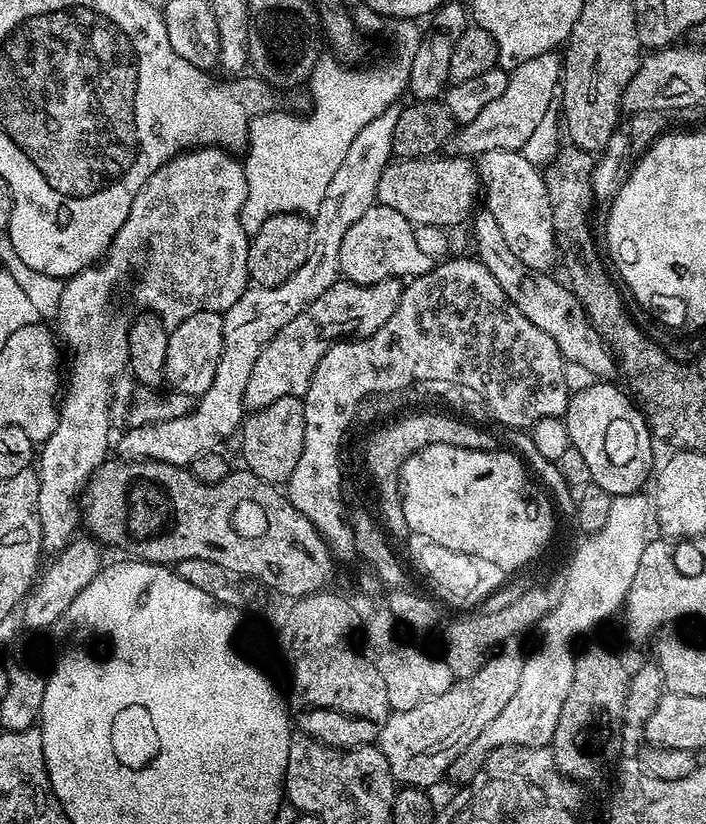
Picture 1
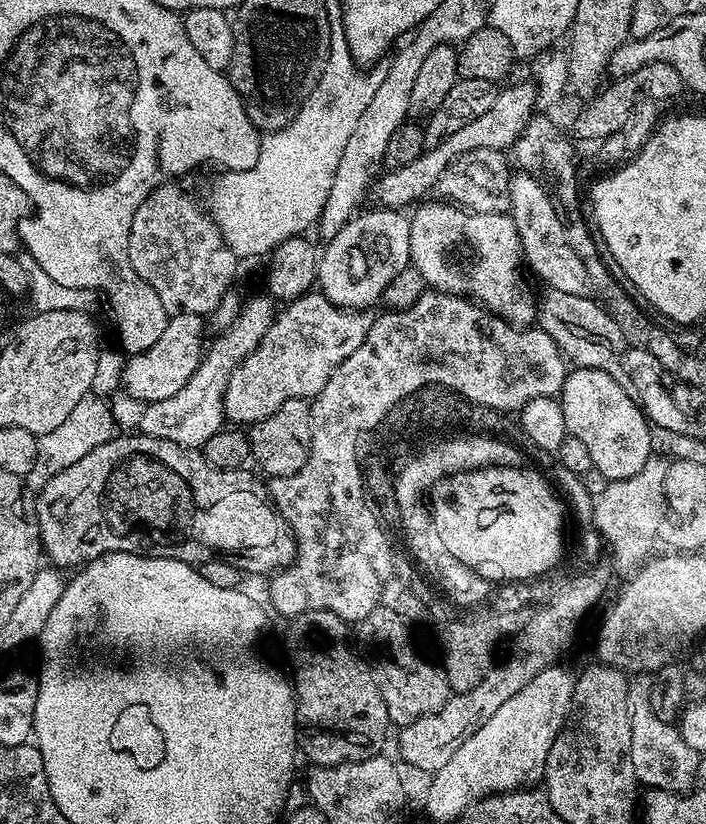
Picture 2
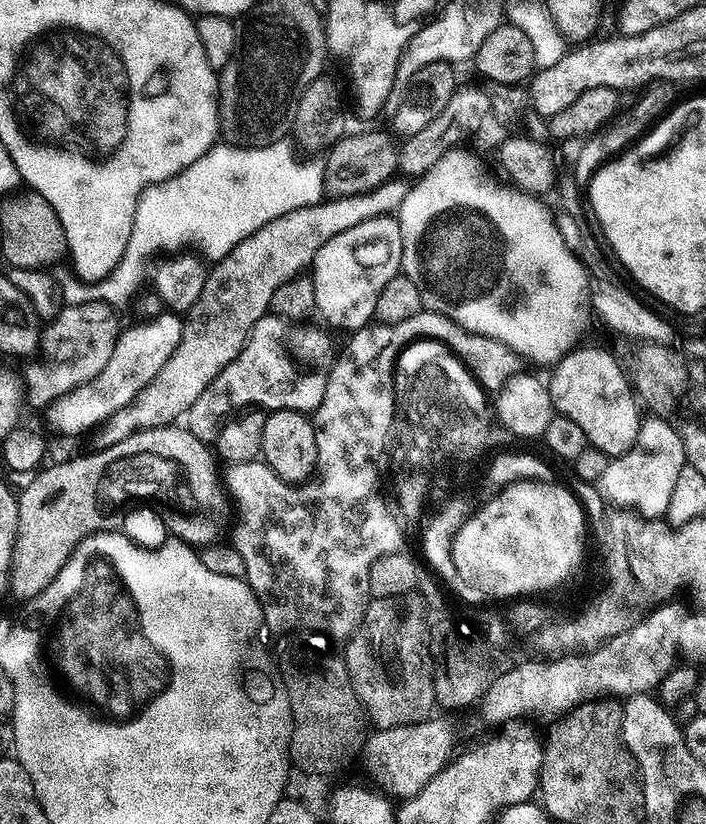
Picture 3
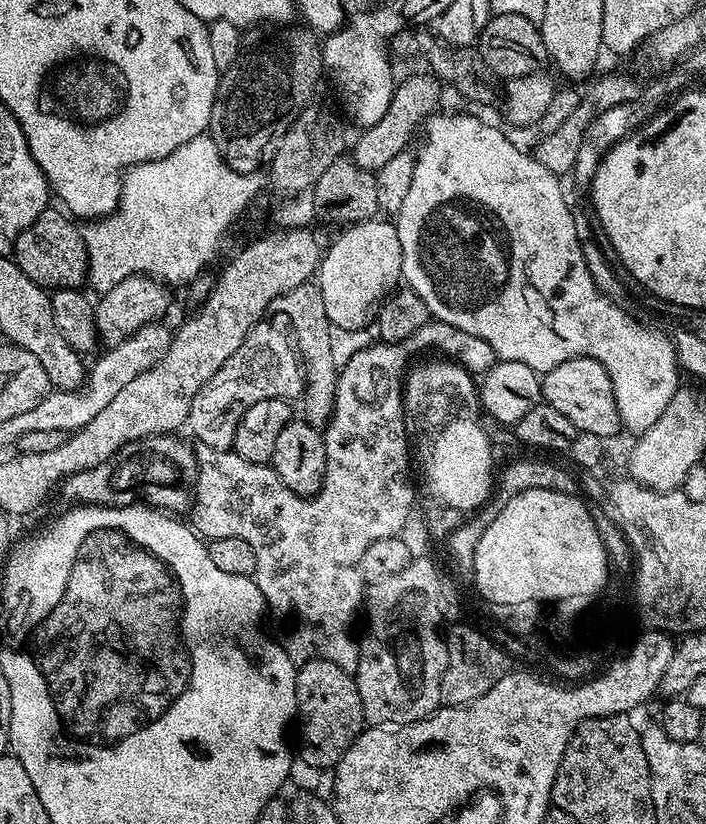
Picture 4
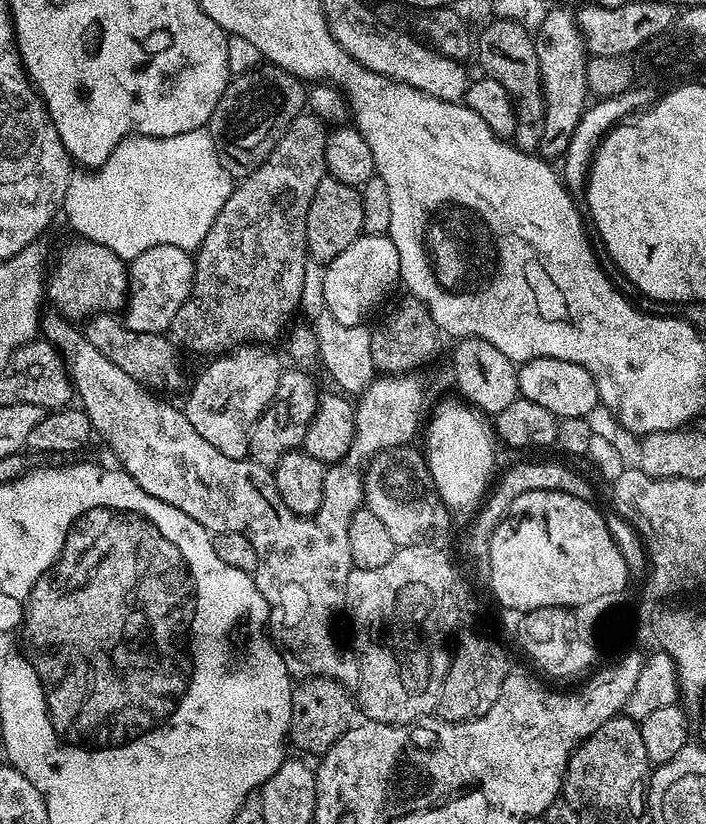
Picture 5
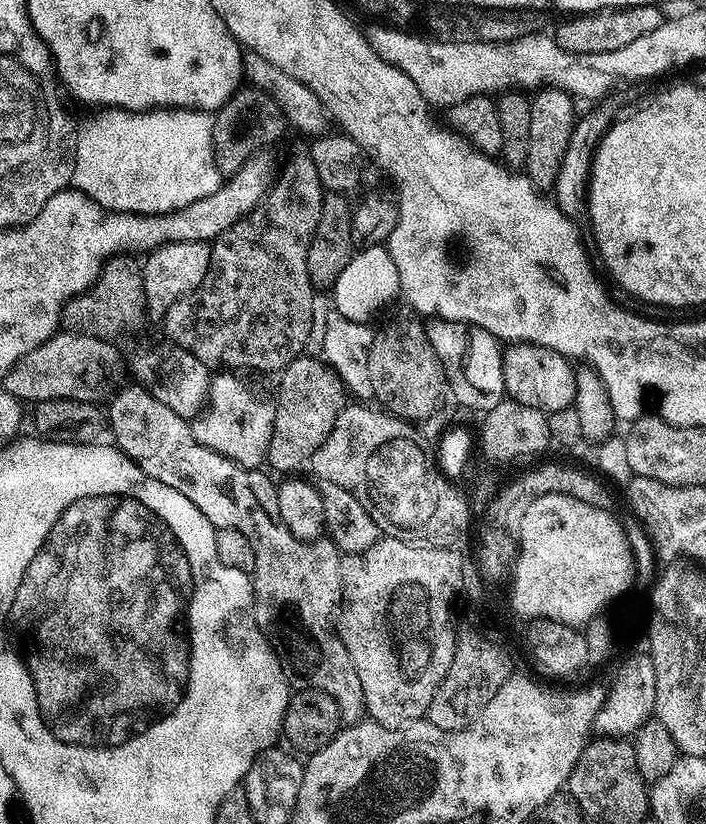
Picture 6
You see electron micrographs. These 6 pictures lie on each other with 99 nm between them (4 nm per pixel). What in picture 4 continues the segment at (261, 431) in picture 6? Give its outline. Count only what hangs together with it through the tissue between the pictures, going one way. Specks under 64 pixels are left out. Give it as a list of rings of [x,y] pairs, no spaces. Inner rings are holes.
[[[256,324],[246,334],[242,346],[238,346],[238,350],[218,366],[206,386],[198,390],[188,415],[188,424],[199,443],[221,450],[231,449],[240,420],[250,406],[263,400],[299,397],[303,393],[301,360],[289,333],[283,330],[276,324]]]

